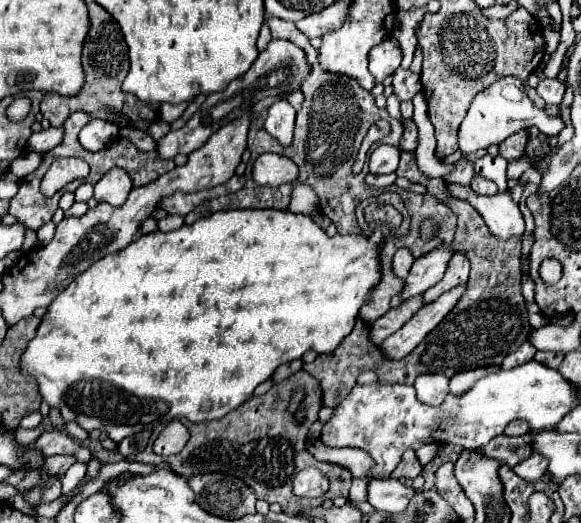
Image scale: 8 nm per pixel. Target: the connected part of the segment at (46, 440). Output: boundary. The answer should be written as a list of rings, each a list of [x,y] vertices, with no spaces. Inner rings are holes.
[[[51,430],[51,432],[43,432],[33,444],[23,446],[23,448],[39,448],[45,456],[53,456],[53,454],[65,454],[76,457],[76,461],[88,464],[92,455],[88,448],[85,448],[73,440],[71,436],[67,436],[67,432],[61,430]]]

